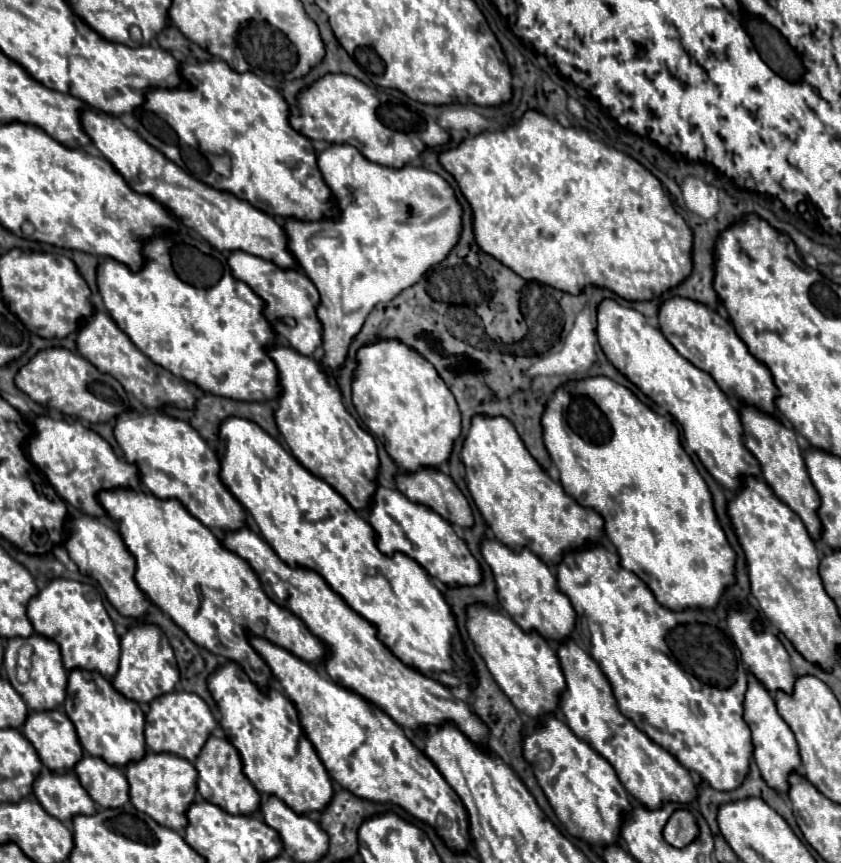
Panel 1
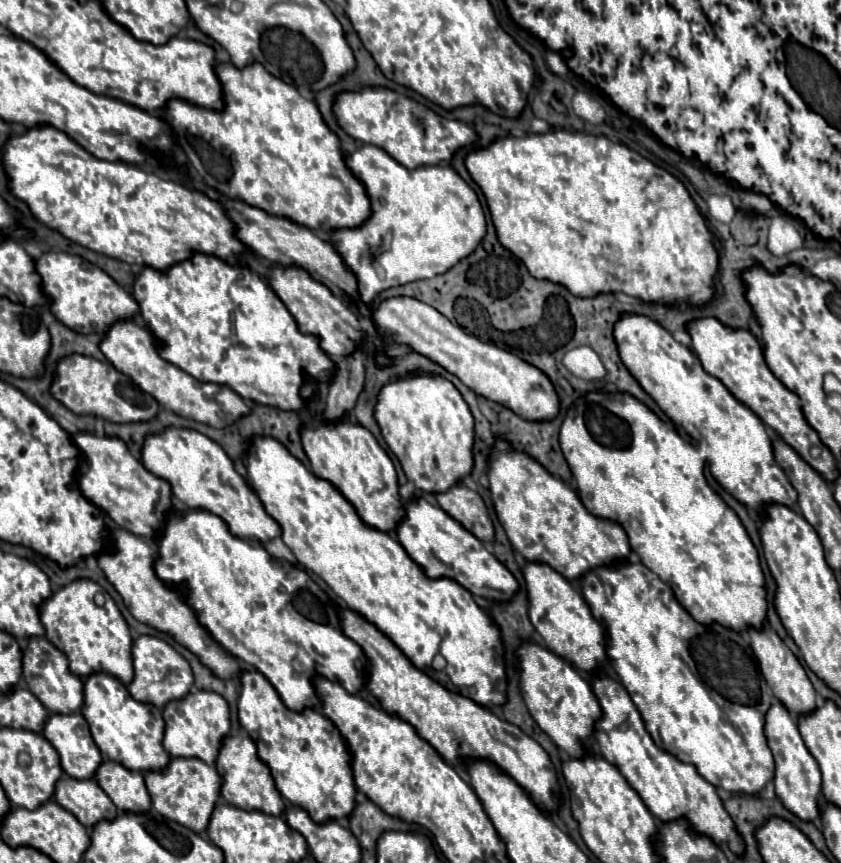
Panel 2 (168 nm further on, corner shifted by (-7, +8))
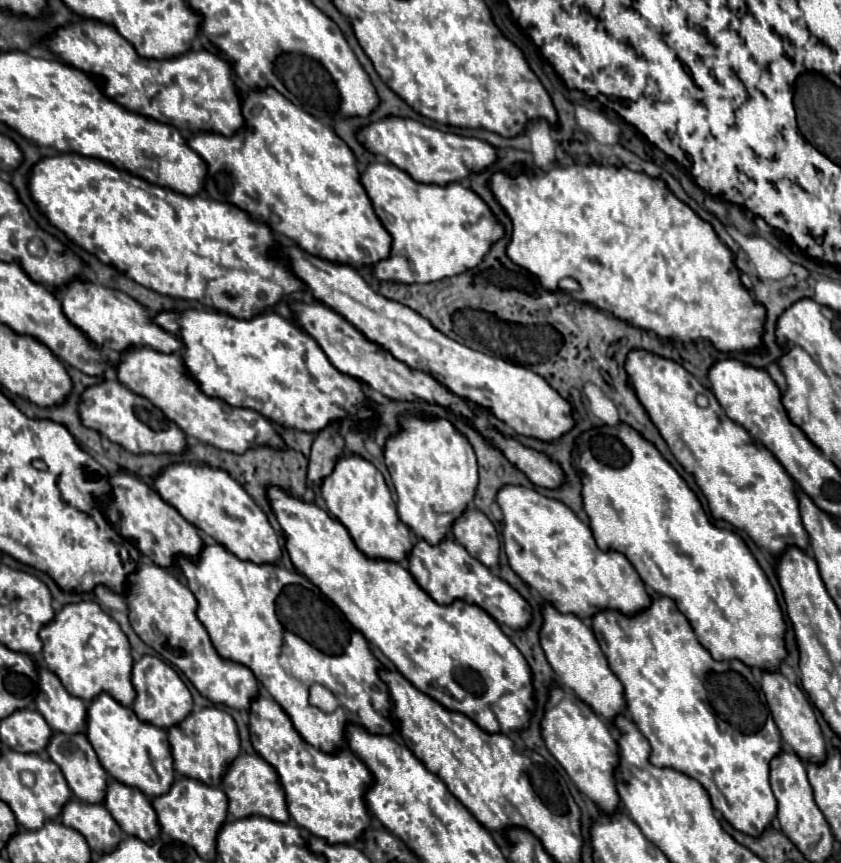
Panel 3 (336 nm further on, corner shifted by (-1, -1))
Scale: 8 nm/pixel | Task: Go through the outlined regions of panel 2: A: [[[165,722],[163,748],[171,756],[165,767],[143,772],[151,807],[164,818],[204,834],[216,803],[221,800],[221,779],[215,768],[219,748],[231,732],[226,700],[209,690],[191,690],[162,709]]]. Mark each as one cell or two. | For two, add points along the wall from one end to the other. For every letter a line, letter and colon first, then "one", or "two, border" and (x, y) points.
A: two, border (171, 757), (199, 757), (209, 765), (214, 765)

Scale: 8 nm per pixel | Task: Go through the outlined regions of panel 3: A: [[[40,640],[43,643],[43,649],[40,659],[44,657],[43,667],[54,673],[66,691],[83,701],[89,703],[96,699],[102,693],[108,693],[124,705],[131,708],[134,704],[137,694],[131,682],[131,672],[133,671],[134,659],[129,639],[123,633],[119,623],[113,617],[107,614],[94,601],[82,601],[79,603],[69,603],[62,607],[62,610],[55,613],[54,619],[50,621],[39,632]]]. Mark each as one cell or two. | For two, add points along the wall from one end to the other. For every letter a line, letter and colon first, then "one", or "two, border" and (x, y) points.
A: one

